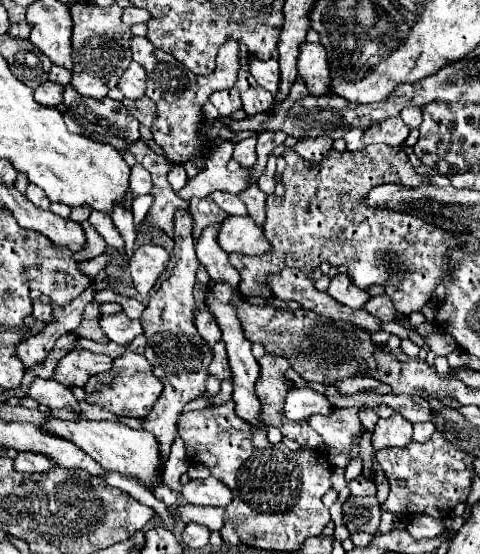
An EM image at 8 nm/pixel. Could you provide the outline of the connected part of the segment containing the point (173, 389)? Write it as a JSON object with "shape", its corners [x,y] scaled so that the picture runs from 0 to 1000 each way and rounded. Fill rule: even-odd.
{"shape":[[[390,379],[365,390],[365,484],[335,520],[315,534],[302,563],[294,567],[298,603],[306,610],[302,646],[319,661],[319,675],[340,690],[340,711],[298,758],[298,776],[315,780],[331,798],[335,834],[348,830],[352,809],[369,787],[369,751],[381,744],[394,722],[415,718],[431,708],[427,686],[435,679],[435,657],[444,650],[444,628],[410,603],[402,585],[402,513],[415,469],[406,462],[406,433],[398,426],[402,394]]]}

